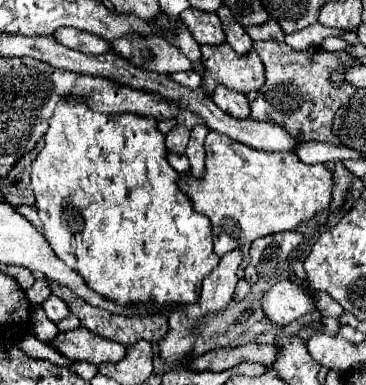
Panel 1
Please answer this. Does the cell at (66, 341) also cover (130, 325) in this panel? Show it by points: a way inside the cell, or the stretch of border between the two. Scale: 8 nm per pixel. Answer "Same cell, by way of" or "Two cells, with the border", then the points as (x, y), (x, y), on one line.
Two cells, with the border (81, 325), (102, 338), (107, 338), (126, 346)

